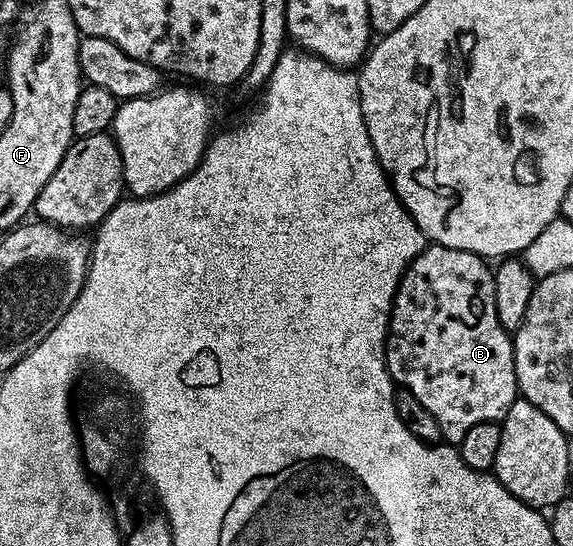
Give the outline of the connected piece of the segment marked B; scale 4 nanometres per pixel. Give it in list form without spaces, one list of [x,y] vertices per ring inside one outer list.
[[[442,243],[426,246],[425,250],[420,251],[409,263],[405,276],[401,278],[401,284],[398,285],[393,298],[393,312],[389,315],[389,333],[385,336],[385,364],[389,370],[389,375],[397,387],[406,387],[411,393],[415,393],[416,399],[430,411],[431,417],[435,417],[435,421],[439,421],[441,438],[449,445],[460,444],[461,438],[474,425],[496,423],[504,419],[513,402],[519,398],[517,378],[515,377],[515,361],[513,360],[513,340],[510,332],[505,331],[499,321],[499,313],[495,305],[493,271],[485,263],[488,262],[482,256],[470,251],[451,249]]]

